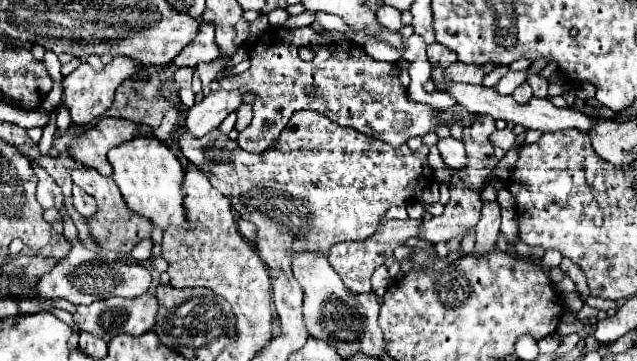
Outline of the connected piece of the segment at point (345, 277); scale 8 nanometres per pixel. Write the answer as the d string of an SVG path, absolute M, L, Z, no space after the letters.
M388 220L380 232L372 234L370 238L366 238L364 242L340 242L334 244L330 248L328 254L328 262L334 268L334 272L338 272L338 276L342 278L342 282L350 288L350 292L354 294L362 294L362 292L372 292L370 288L370 276L372 272L384 264L384 260L388 260L392 256L392 252L402 246L408 238L418 236L418 226L422 222L392 222Z

